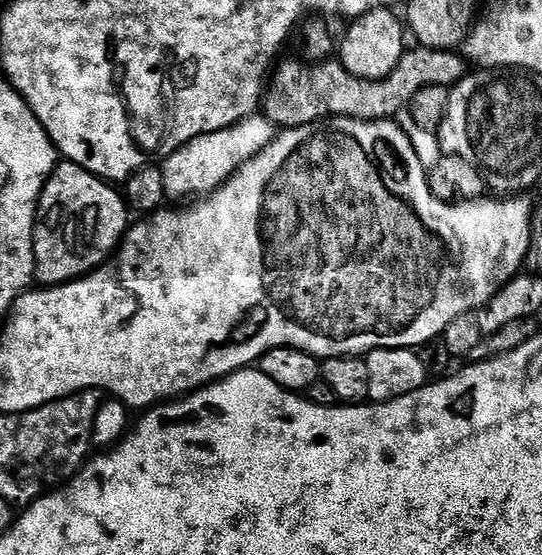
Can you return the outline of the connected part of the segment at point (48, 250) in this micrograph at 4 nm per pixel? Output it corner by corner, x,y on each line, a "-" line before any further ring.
63,160
50,174
46,188
42,190
40,220
34,230
36,277
43,286
63,285
69,281
75,281
77,277
85,277
86,274
100,268
114,256
131,224
131,210
123,194
119,190
118,194
114,189
117,188
113,184
92,175
87,169
75,165
72,161

